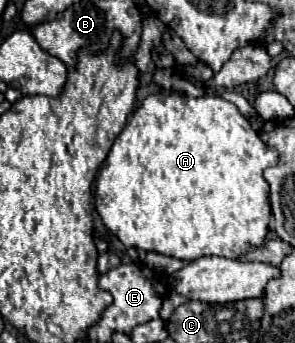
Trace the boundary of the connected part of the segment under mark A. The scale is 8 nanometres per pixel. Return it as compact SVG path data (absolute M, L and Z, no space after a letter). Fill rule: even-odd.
M159 92L143 100L115 138L97 176L95 206L105 228L125 246L159 252L183 262L211 254L237 260L265 242L271 206L263 170L277 162L277 150L261 142L235 104L221 96L191 98L183 92Z

